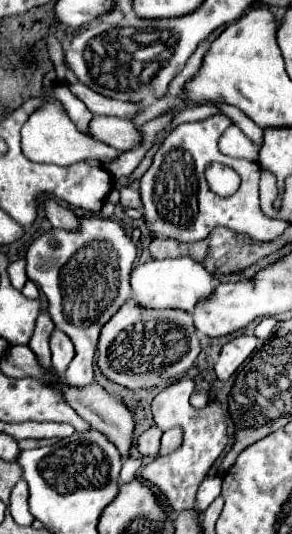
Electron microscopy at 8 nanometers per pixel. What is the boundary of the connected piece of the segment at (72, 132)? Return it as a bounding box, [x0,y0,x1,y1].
[21,70,117,166]

